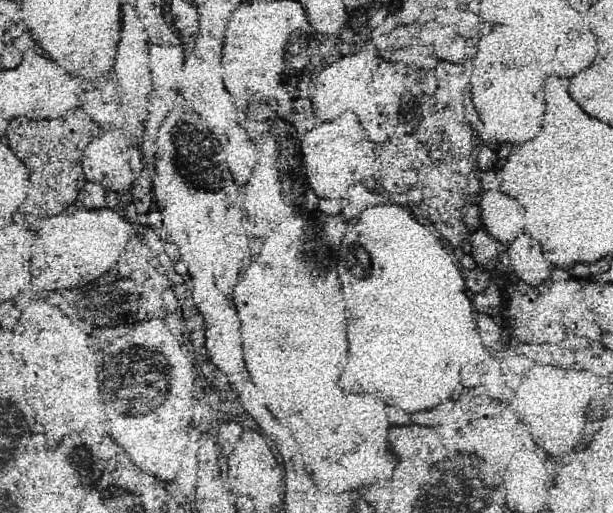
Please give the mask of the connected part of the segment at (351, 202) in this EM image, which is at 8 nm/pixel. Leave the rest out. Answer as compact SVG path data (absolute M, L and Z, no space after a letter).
M351 182L349 190L347 190L347 196L341 200L343 216L347 220L359 218L363 214L363 210L369 206L369 202L371 202L371 194L365 188L365 184L363 182Z

